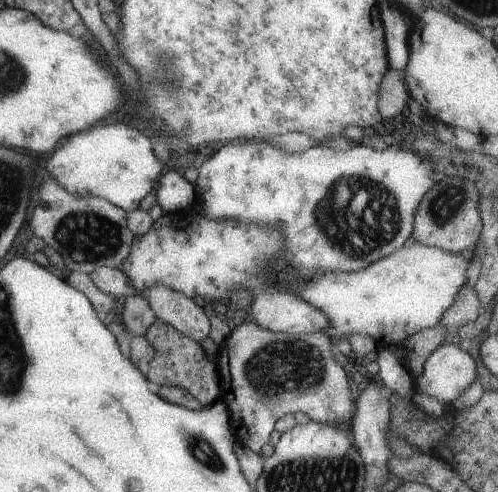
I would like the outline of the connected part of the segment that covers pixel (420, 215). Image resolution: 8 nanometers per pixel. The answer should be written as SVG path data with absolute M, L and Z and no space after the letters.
M436 176L433 186L425 192L417 205L412 222L415 243L437 247L450 253L471 253L479 236L482 220L478 213L480 194L472 182L453 176Z

